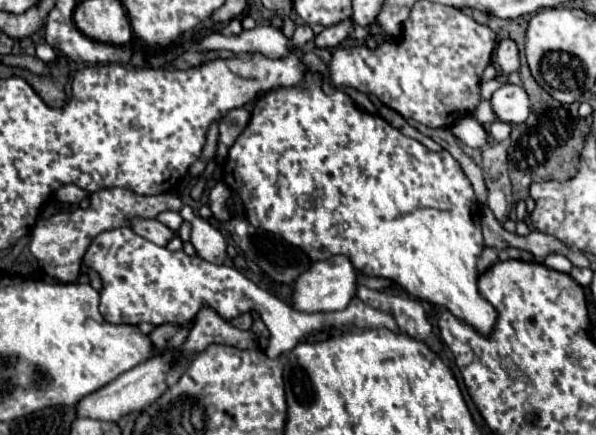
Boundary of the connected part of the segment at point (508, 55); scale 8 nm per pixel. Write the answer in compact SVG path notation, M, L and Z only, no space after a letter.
M512 38L498 42L496 60L498 60L498 66L502 68L502 72L506 72L506 74L512 74L520 68L520 52L518 52L518 46Z

